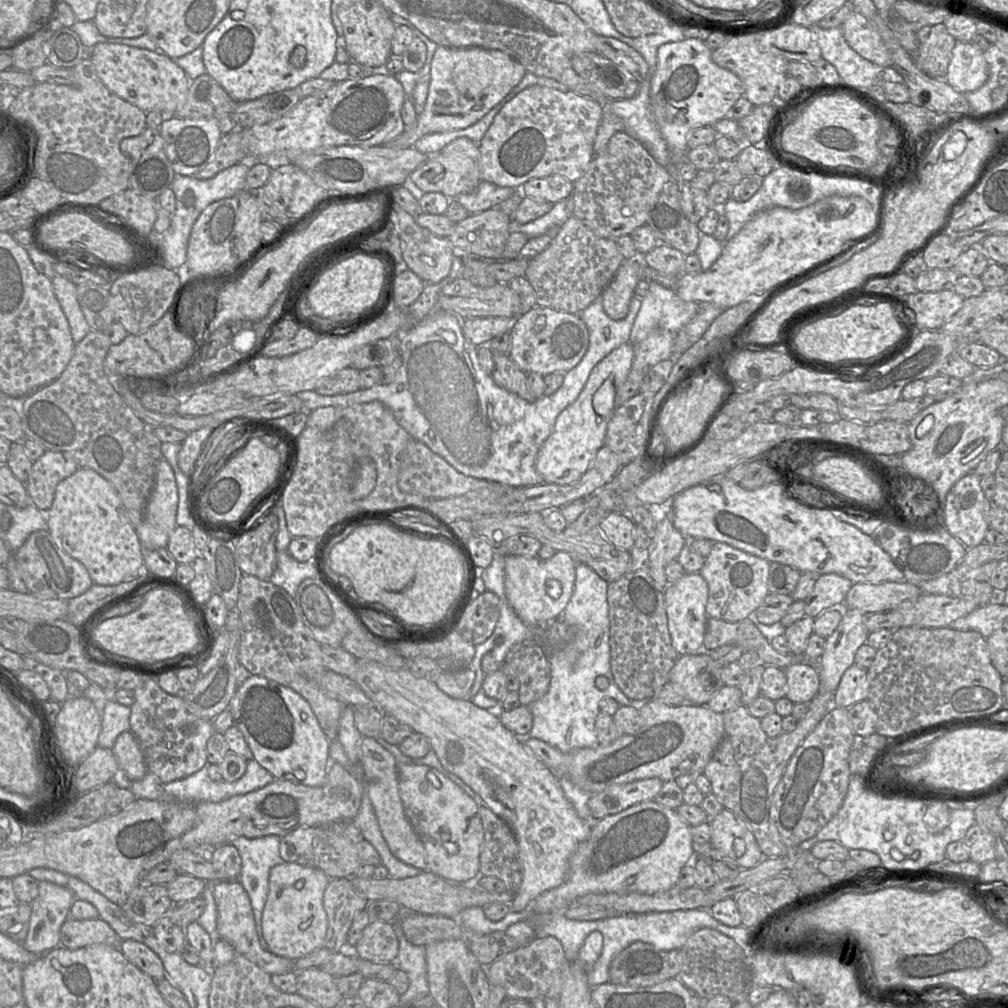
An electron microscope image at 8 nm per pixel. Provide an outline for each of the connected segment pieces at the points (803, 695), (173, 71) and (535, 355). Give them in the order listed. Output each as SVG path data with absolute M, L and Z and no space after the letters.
M817 661L794 662L785 668L786 698L792 703L810 703L820 690Z
M104 42L96 44L90 50L90 60L98 77L111 92L145 112L159 111L167 116L174 116L175 111L185 102L191 80L185 71L166 54L158 54L148 49L124 44Z
M538 305L516 318L510 334L510 358L525 373L537 372L543 376L571 370L589 345L588 330L579 315Z

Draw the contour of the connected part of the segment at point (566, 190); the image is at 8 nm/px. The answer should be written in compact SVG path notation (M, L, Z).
M559 174L534 178L521 186L523 196L544 200L552 204L568 198L572 192L573 182Z

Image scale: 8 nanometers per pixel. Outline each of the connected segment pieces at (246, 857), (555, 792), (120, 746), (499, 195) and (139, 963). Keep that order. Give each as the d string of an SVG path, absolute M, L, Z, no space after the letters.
M277 835L258 838L241 836L230 842L241 857L242 866L238 881L249 896L259 943L265 951L269 951L269 948L262 934L262 913L269 890L270 871L283 862L279 853L281 838Z
M356 659L353 680L384 715L393 716L410 726L413 731L426 736L442 766L467 784L512 829L519 847L522 884L510 904L511 911L526 910L540 894L565 882L570 858L578 845L589 837L591 822L586 822L578 816L566 798L559 778L539 758L529 752L522 738L503 726L499 715L504 710L499 708L488 711L477 707L470 700L451 698L437 687L433 679L417 678L405 667L391 669L366 659Z
M130 730L117 737L112 751L119 768L130 780L141 780L148 772L140 745Z
M482 180L474 191L449 199L458 201L470 214L477 214L510 198L515 191L515 188L500 187Z
M121 940L119 949L131 963L154 980L162 980L165 977L162 960L144 943L136 940Z

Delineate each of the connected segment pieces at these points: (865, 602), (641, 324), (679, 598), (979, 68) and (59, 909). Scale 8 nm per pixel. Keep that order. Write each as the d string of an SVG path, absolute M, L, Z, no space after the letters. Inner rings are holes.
M906 581L881 584L855 583L848 591L844 605L846 609L870 615L893 610L905 600L916 599L921 593L917 585Z
M649 281L648 294L642 298L640 310L631 329L629 343L634 350L631 369L652 367L672 357L672 347L679 330L688 324L699 311L700 304L679 298L676 292L655 281Z
M684 573L664 591L667 627L673 648L679 655L695 654L703 649L707 619L708 584L699 573Z
M971 42L955 44L945 80L957 91L967 93L979 89L988 79L984 51Z
M40 881L39 893L30 903L30 925L23 947L31 953L43 955L60 946L61 926L70 917L74 899L69 888Z

